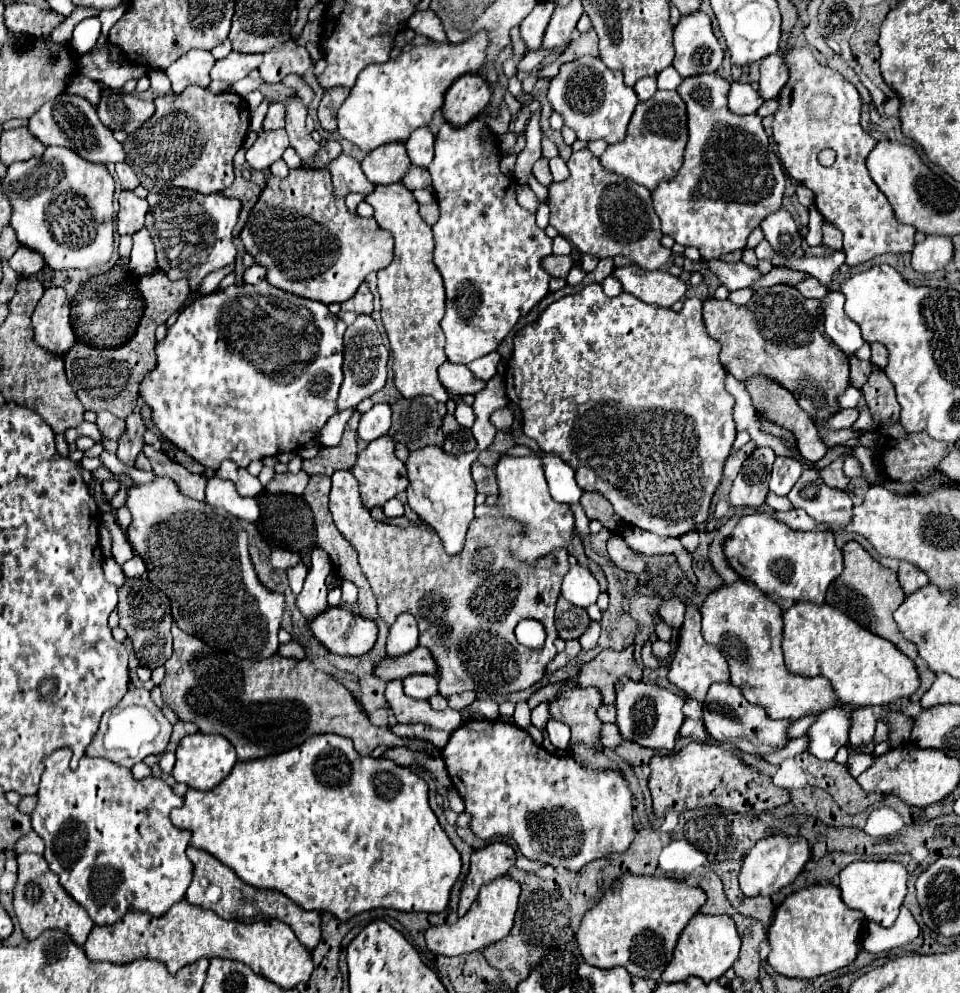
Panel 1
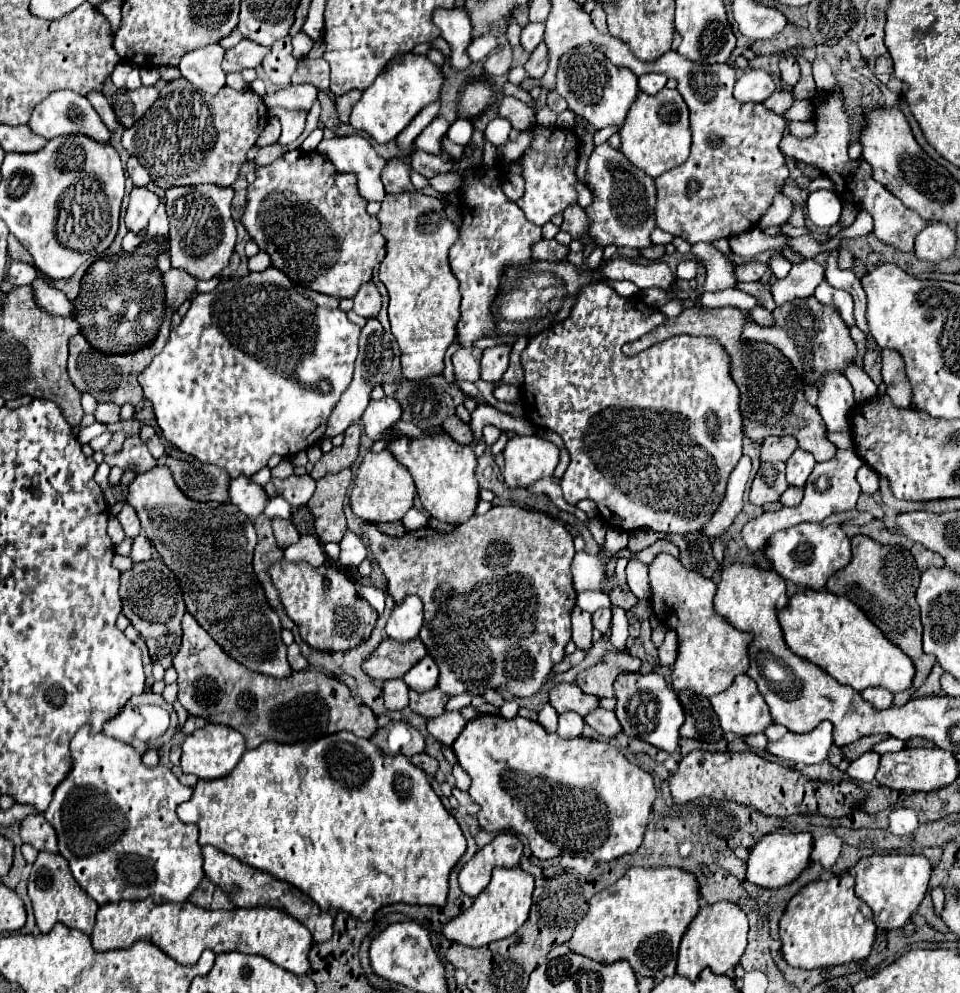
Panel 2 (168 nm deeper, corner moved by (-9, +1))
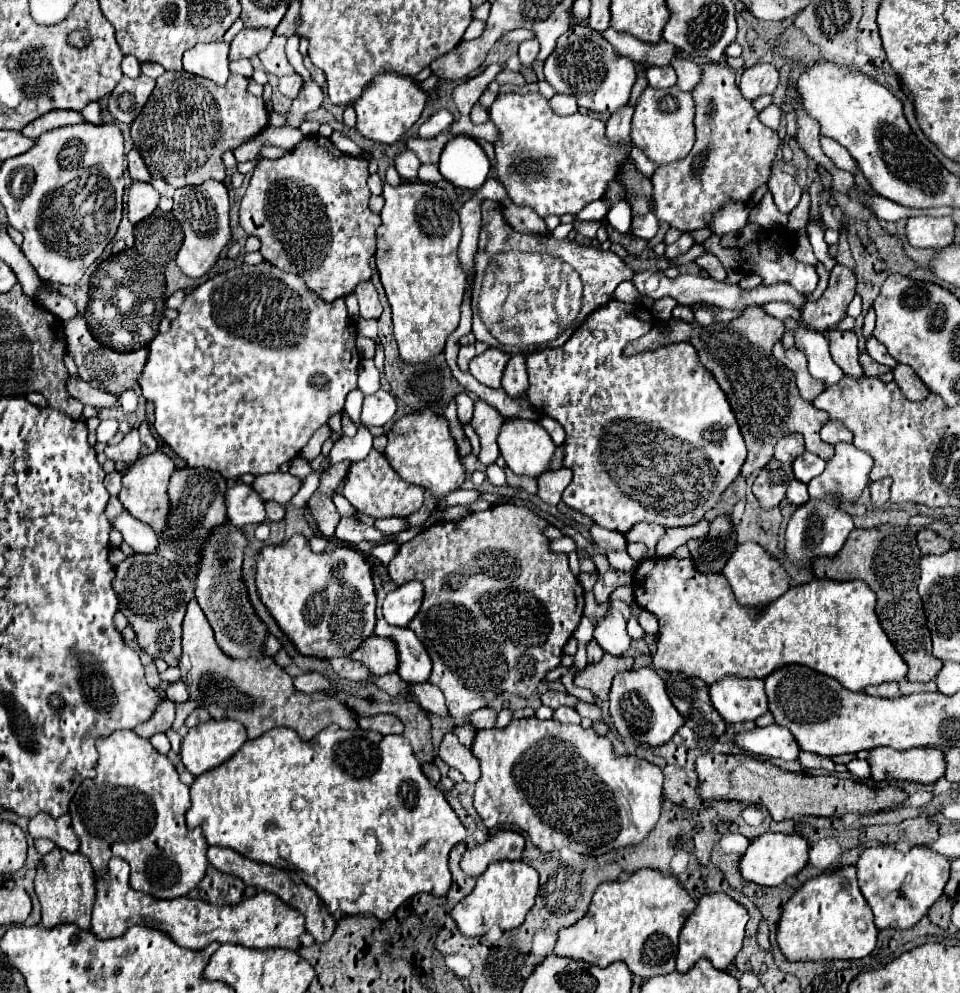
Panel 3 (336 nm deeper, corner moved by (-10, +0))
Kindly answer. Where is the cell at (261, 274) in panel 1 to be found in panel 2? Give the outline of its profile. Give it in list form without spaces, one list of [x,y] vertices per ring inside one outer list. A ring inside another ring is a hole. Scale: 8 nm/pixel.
[[[259,251],[257,255],[249,257],[249,271],[265,271],[271,265],[271,259],[265,251]]]

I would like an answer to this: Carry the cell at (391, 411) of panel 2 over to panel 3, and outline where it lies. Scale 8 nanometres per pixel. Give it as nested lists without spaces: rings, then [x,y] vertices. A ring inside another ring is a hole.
[[[378,390],[372,396],[364,398],[360,420],[366,426],[384,426],[388,420],[392,420],[396,414],[396,400],[390,392]]]

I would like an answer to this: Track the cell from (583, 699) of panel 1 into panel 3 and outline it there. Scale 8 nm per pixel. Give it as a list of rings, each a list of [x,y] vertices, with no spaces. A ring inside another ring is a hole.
[[[546,690],[540,698],[542,698],[542,704],[550,706],[552,710],[556,710],[560,706],[576,706],[580,702],[576,696],[570,696],[566,692],[556,692],[556,690]]]

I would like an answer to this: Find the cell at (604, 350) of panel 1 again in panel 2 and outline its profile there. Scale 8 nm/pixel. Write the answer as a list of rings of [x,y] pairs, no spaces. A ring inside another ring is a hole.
[[[591,283],[581,289],[577,303],[571,311],[571,315],[563,323],[555,323],[551,329],[539,333],[529,341],[529,345],[521,353],[521,363],[525,369],[525,385],[523,385],[523,411],[525,417],[537,421],[539,425],[559,433],[565,441],[565,449],[571,455],[569,469],[565,471],[561,479],[561,491],[563,499],[571,505],[575,505],[581,499],[591,499],[597,503],[599,515],[605,519],[609,527],[621,527],[625,531],[637,531],[637,529],[653,529],[659,533],[697,533],[705,521],[711,519],[715,509],[719,507],[725,485],[735,469],[735,465],[741,459],[741,445],[743,445],[743,423],[741,423],[741,411],[739,411],[739,389],[735,381],[729,375],[729,357],[723,351],[723,347],[713,337],[689,337],[679,335],[671,337],[663,343],[657,343],[635,357],[623,355],[621,347],[629,341],[635,341],[649,333],[653,327],[661,325],[665,321],[665,315],[655,311],[651,305],[647,305],[643,299],[623,299],[619,297],[607,283]]]

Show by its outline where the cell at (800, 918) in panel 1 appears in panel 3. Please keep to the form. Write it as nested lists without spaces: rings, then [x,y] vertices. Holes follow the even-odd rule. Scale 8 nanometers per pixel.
[[[842,868],[832,874],[820,874],[800,886],[786,902],[782,920],[778,924],[778,946],[792,962],[818,962],[818,960],[850,960],[864,958],[876,946],[878,930],[874,916],[856,884],[856,868]]]

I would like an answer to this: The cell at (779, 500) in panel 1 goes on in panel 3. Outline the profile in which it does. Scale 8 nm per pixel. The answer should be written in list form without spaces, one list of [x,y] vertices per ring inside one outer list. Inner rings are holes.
[[[792,480],[790,486],[788,486],[788,492],[786,492],[786,498],[788,502],[792,502],[794,506],[802,506],[808,502],[808,490],[806,490],[806,484],[798,482],[798,480]]]

